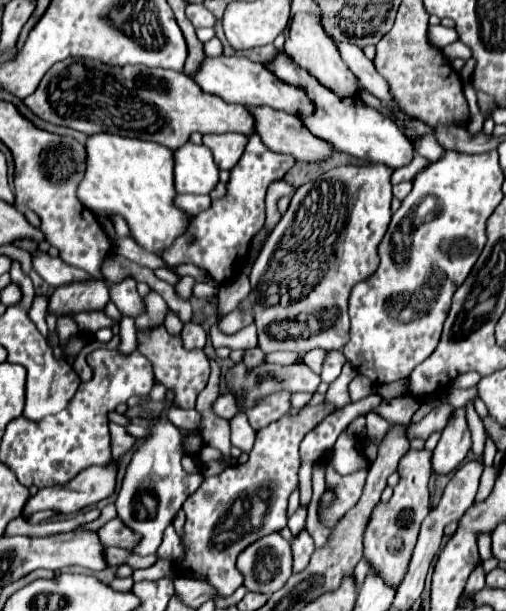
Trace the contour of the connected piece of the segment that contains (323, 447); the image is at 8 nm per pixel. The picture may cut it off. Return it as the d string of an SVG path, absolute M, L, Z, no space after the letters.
M369 395L363 397L357 403L349 403L335 413L329 413L317 429L311 429L305 439L301 441L299 453L301 453L301 469L299 469L299 487L300 487L300 506L308 507L312 498L312 465L331 453L337 437L343 433L343 429L357 417L373 411L383 403L381 395Z

